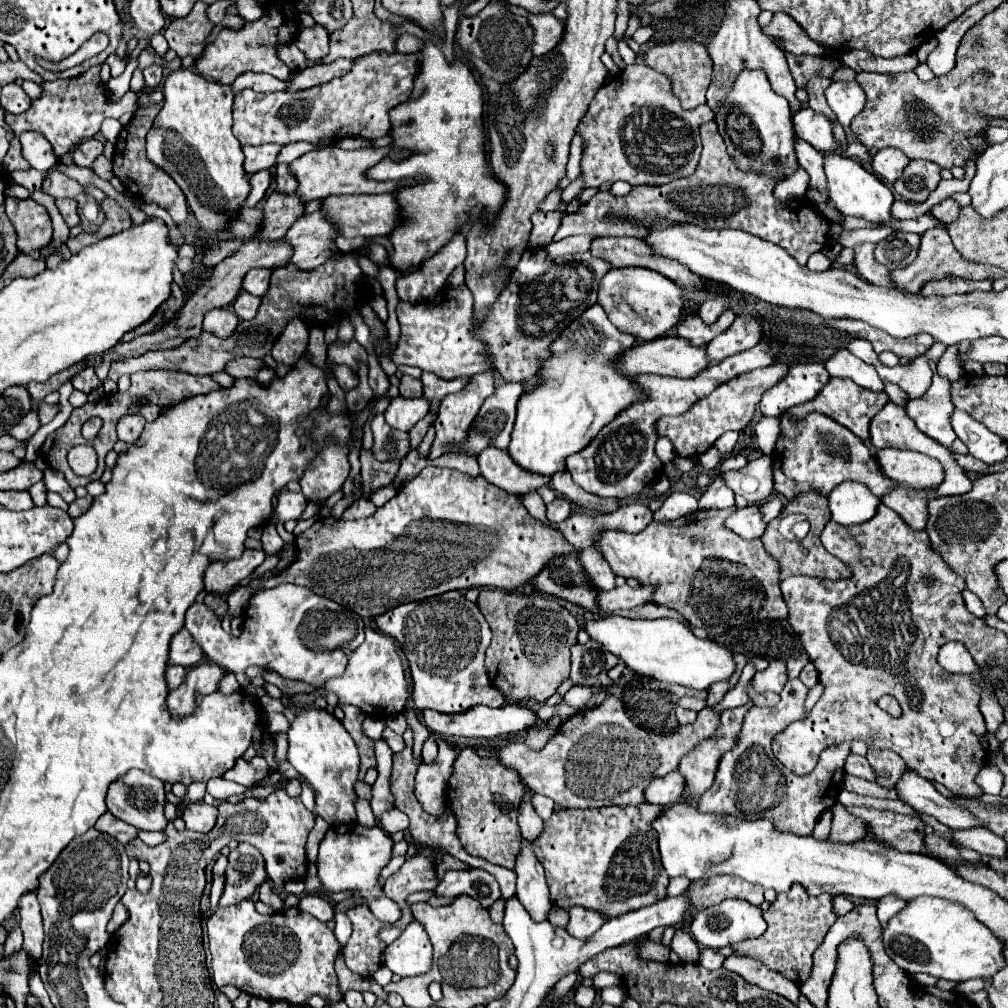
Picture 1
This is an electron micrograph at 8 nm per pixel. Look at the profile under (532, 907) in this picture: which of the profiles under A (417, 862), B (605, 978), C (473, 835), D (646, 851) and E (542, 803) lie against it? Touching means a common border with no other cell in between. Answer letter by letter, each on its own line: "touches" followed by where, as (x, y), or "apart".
A: apart
B: apart
C: touches (517, 853)
D: touches (543, 872)
E: apart

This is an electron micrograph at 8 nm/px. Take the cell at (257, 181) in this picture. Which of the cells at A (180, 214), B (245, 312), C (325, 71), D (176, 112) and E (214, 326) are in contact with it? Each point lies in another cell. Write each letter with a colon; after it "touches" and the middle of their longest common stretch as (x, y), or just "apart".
A: apart
B: apart
C: apart
D: touches (248, 190)
E: apart

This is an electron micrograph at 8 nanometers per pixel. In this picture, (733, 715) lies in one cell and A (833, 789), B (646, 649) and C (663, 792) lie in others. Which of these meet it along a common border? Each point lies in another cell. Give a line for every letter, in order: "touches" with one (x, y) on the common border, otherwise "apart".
A: touches (723, 753)
B: apart
C: touches (683, 784)

